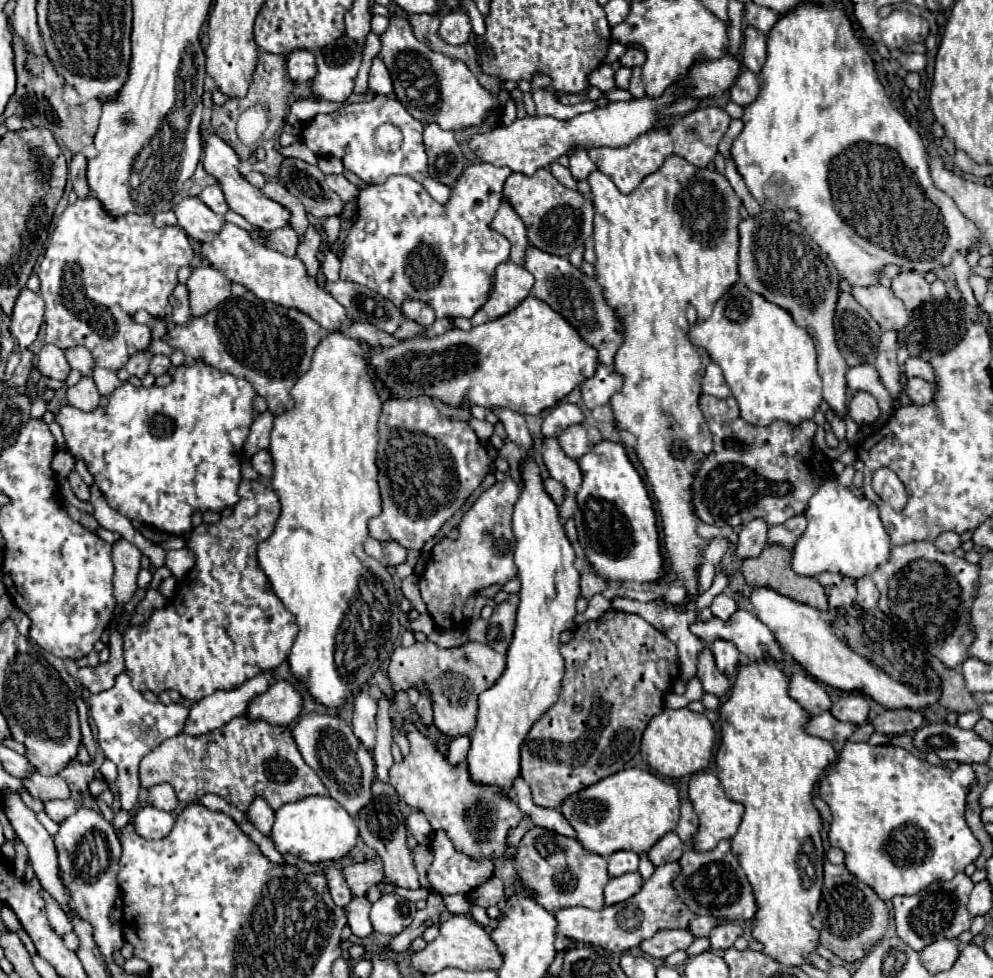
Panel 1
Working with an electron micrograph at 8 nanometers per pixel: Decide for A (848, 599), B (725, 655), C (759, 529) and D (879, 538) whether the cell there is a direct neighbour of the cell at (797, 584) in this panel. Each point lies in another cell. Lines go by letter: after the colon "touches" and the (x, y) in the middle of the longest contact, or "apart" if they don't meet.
A: touches (827, 600)
B: apart
C: touches (754, 557)
D: touches (795, 571)

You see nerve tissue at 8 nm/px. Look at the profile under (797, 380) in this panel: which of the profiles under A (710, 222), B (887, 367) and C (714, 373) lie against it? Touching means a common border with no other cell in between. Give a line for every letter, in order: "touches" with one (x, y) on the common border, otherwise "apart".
A: touches (703, 321)
B: apart
C: touches (722, 376)

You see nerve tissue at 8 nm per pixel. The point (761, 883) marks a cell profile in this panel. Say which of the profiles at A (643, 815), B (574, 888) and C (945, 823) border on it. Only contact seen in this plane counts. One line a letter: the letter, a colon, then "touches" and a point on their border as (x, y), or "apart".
A: apart
B: apart
C: touches (827, 769)

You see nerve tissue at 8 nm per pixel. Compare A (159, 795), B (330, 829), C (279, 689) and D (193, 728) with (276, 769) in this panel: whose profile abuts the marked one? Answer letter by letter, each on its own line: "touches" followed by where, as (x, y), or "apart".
A: touches (166, 783)
B: touches (300, 799)
C: touches (265, 721)
D: touches (213, 729)

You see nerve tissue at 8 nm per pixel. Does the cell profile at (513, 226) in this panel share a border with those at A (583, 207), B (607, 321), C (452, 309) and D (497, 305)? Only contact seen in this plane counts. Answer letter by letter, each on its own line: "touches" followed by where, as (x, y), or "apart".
A: touches (520, 219)
B: touches (525, 255)
C: touches (500, 232)
D: touches (515, 263)

